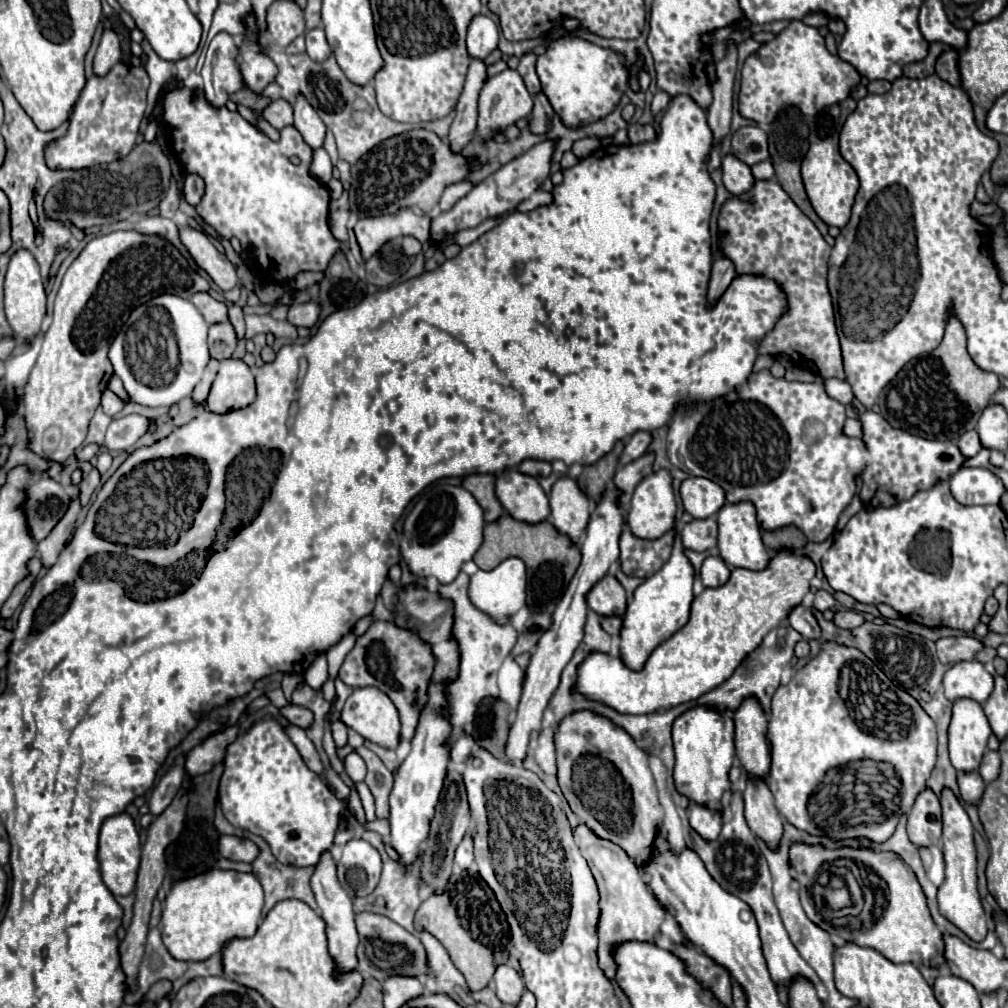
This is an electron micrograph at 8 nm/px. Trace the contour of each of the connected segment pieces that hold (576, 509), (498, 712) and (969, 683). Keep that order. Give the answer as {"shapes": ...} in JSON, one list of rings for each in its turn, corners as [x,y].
{"shapes":[[[[562,476],[554,482],[550,492],[550,510],[552,516],[548,522],[558,532],[568,534],[578,542],[590,518],[590,502],[574,478]]],[[[484,698],[476,716],[474,738],[498,760],[504,760],[504,744],[508,738],[508,712],[510,708],[502,700]]],[[[978,660],[956,662],[944,674],[944,694],[948,700],[972,698],[976,702],[986,702],[994,688],[992,674],[984,670]]]]}

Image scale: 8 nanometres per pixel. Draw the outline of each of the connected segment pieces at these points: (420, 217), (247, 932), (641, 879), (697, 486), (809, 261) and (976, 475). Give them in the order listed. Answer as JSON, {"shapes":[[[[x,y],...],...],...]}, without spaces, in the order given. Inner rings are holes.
{"shapes":[[[[398,210],[396,214],[380,216],[380,218],[360,218],[354,226],[358,244],[362,248],[362,256],[370,258],[380,250],[380,246],[388,240],[414,236],[420,242],[430,240],[428,234],[428,214],[416,214],[416,210]]],[[[216,868],[196,874],[196,878],[174,882],[162,910],[160,928],[164,946],[178,960],[206,960],[212,954],[218,954],[230,938],[254,936],[262,918],[262,906],[264,890],[252,872]]],[[[578,824],[574,828],[574,836],[578,840],[578,848],[588,862],[590,872],[594,874],[594,880],[598,884],[600,892],[600,922],[598,922],[598,966],[604,972],[608,980],[614,980],[616,964],[612,960],[612,950],[626,940],[638,940],[638,942],[648,942],[652,940],[654,934],[660,932],[660,924],[664,920],[664,908],[660,902],[654,898],[650,890],[650,876],[642,872],[620,846],[614,842],[608,842],[604,838],[596,838],[588,826]]],[[[690,476],[680,486],[680,498],[684,504],[684,510],[692,514],[692,518],[710,518],[724,506],[724,490],[700,476]]],[[[758,180],[756,186],[748,196],[730,198],[718,216],[718,246],[724,258],[732,260],[736,266],[736,274],[754,274],[764,276],[780,286],[780,290],[786,294],[786,310],[778,318],[774,330],[770,330],[758,344],[758,352],[762,350],[778,350],[778,354],[798,354],[798,366],[804,370],[810,370],[822,380],[838,378],[846,380],[844,366],[842,366],[842,354],[840,354],[840,342],[836,334],[834,324],[834,310],[832,310],[832,298],[826,286],[826,274],[828,274],[828,258],[830,258],[830,246],[822,238],[822,234],[816,230],[812,220],[802,214],[802,210],[790,200],[790,196],[782,190],[782,186],[776,180]],[[782,342],[788,342],[790,348]]],[[[962,468],[950,478],[950,492],[960,504],[966,506],[1000,504],[1004,484],[988,468]]]]}

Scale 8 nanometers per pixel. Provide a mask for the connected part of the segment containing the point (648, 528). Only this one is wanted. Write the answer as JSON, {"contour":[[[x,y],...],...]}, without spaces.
{"contour":[[[666,470],[646,476],[634,490],[628,508],[628,528],[636,538],[656,540],[674,526],[676,502],[672,494],[672,478]]]}

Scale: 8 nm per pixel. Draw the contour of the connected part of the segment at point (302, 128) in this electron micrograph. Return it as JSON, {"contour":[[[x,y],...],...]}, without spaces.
{"contour":[[[298,96],[296,104],[294,104],[294,126],[298,128],[298,132],[302,134],[304,142],[310,148],[316,150],[316,148],[324,146],[326,126],[320,120],[320,116],[314,112],[314,108],[302,96]]]}

